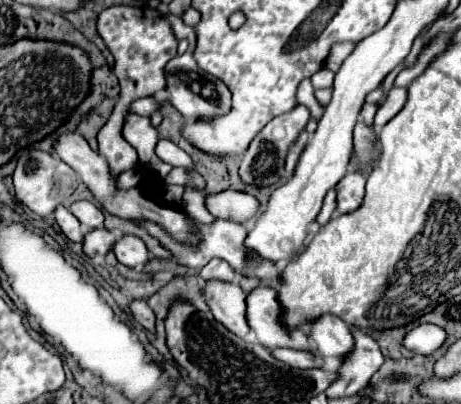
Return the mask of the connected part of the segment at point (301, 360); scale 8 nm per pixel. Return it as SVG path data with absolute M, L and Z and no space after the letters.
M275 348L271 350L271 354L291 366L291 368L321 368L323 366L323 358L321 356L315 356L311 352L297 352L297 350L289 350L289 348Z

